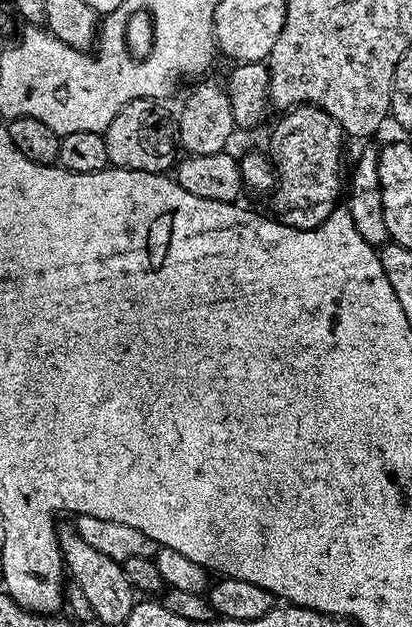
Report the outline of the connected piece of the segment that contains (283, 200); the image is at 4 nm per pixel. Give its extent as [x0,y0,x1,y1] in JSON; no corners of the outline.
[268,106,344,230]

